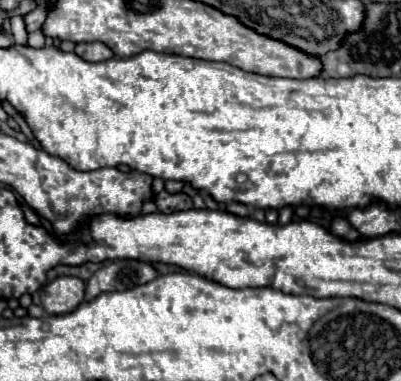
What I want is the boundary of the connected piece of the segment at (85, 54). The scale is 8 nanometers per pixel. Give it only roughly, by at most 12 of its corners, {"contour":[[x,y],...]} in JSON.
{"contour":[[103,42],[77,44],[75,54],[89,62],[113,58]]}

